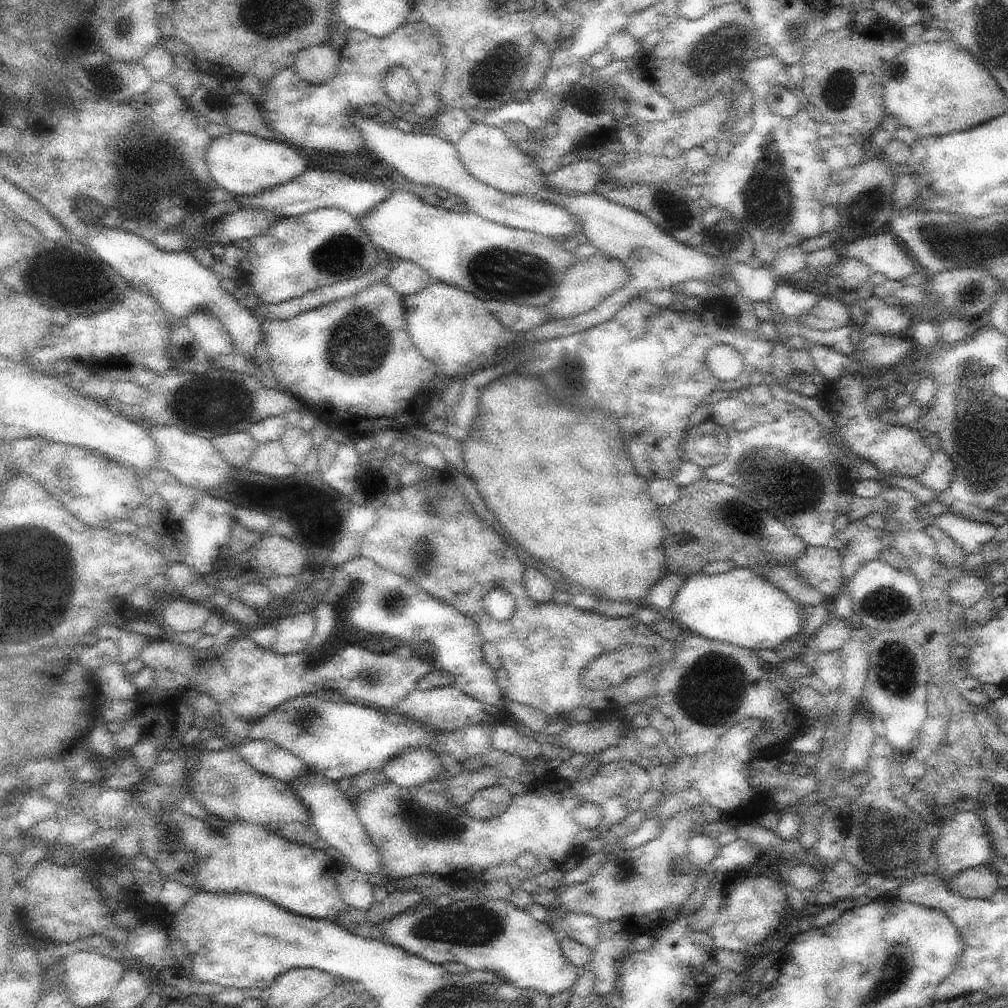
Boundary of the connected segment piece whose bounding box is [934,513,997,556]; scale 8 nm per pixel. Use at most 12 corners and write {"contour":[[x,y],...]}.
{"contour":[[952,513],[934,524],[966,556],[994,538],[995,523],[977,523]]}

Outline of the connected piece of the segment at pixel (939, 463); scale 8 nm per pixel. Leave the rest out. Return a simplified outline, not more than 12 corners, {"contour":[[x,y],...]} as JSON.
{"contour":[[942,449],[931,456],[917,480],[941,493],[952,482],[954,465]]}

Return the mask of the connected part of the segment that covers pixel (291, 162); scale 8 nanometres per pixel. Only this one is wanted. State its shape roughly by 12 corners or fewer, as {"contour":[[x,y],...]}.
{"contour":[[232,131],[205,161],[230,194],[296,180],[306,158],[283,140]]}

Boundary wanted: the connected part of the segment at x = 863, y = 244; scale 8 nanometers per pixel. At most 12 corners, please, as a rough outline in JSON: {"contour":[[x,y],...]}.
{"contour":[[888,228],[849,243],[844,258],[861,260],[895,281],[919,269]]}

